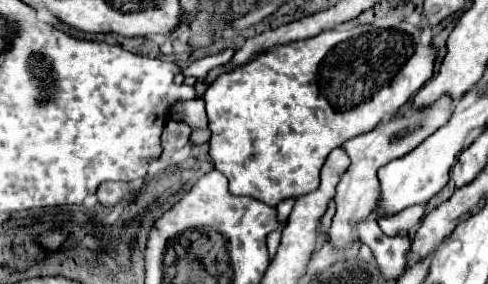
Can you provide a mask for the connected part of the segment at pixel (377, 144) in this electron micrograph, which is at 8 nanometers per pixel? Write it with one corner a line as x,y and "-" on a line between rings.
442,97
432,107
412,111
410,115
404,115
404,117
386,119
380,125
376,125
376,129
372,129
370,133
358,135
358,137
354,137
342,145
352,163
350,163
348,171
344,173
342,181
338,183
336,197
334,197
336,215
334,215
332,227
328,231
328,241
336,249
344,249
350,243
358,241
356,239
356,221
364,221
364,217
368,217
374,211
374,205
378,199
378,181
376,181
378,169
384,167
388,161
404,157
406,153
410,153
418,143
422,143
436,129
440,129
448,121
450,115
452,115
452,101
450,101
450,97

